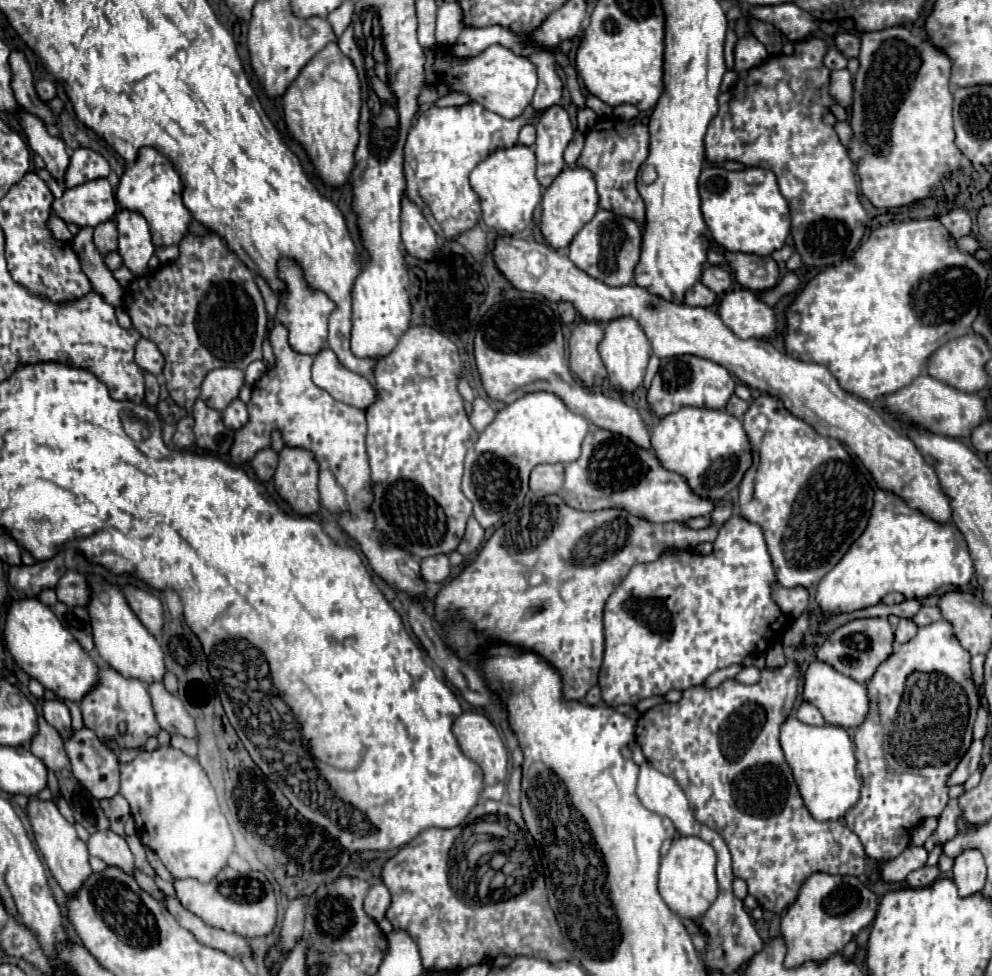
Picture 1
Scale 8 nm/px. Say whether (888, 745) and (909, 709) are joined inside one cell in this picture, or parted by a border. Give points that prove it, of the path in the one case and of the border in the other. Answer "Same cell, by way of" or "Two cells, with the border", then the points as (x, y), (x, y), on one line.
Same cell, by way of (901, 726)

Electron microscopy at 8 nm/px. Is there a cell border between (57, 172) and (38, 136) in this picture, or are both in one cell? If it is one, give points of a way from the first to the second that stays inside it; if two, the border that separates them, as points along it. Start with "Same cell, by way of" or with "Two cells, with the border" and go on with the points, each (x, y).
Same cell, by way of (46, 156)

